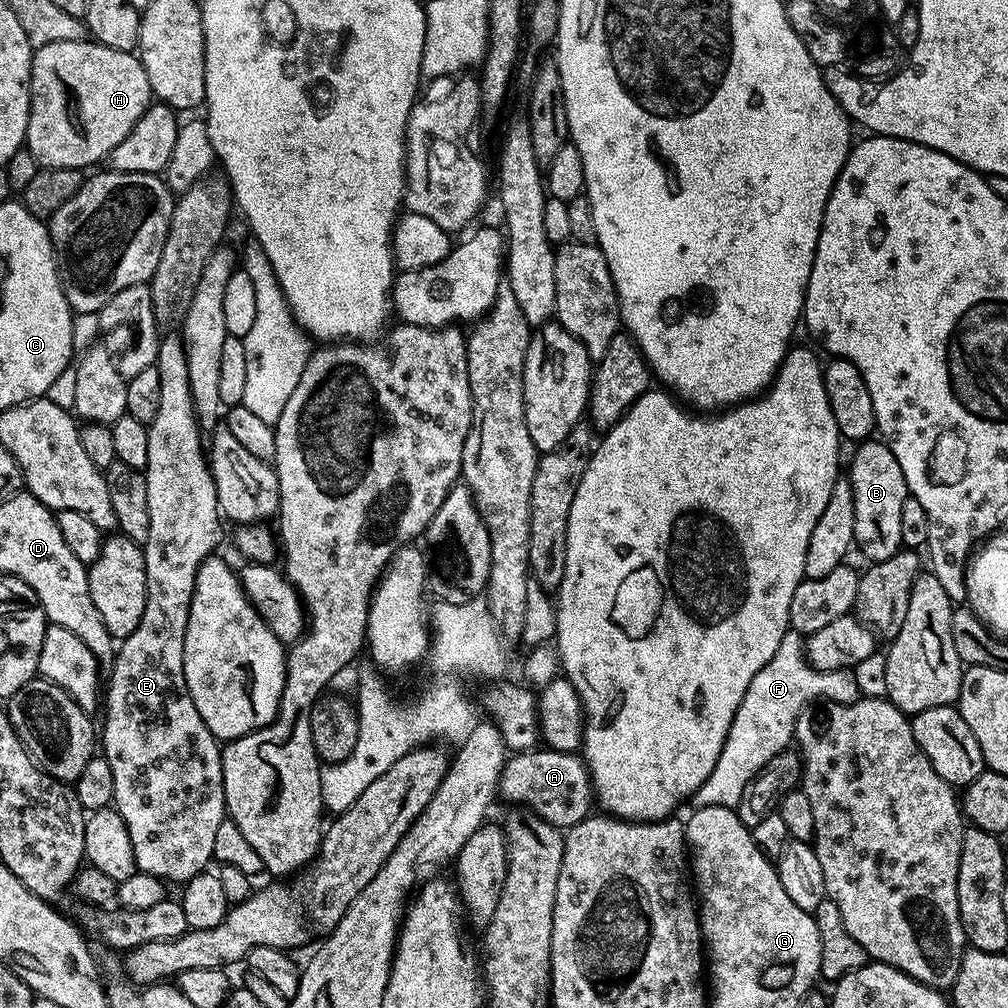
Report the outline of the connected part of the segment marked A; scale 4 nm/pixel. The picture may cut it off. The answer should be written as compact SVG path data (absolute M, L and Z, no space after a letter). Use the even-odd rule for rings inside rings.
M547 746L537 747L531 752L518 752L505 759L498 796L501 801L509 800L509 805L528 808L561 830L573 828L594 808L592 778L587 764L577 753L555 752Z

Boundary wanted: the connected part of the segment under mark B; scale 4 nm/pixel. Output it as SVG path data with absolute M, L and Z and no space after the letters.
M869 438L855 445L852 465L847 465L846 476L854 494L854 544L865 556L865 561L877 564L902 548L902 502L908 497L906 478L898 458L879 438Z

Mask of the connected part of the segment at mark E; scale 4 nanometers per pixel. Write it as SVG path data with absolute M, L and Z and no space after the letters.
M179 335L164 336L156 353L158 379L162 385L162 395L158 405L158 418L154 418L148 425L150 438L150 458L148 465L143 468L146 478L146 506L150 506L150 538L142 545L144 561L146 562L146 610L142 610L142 622L138 622L138 630L124 640L119 641L111 661L112 673L106 676L106 707L103 709L104 732L102 728L102 755L110 762L110 770L114 770L114 807L118 814L122 814L122 822L126 822L126 830L130 830L130 846L134 846L134 862L139 871L156 876L165 882L173 880L176 886L183 885L185 880L194 878L199 872L205 871L213 863L214 833L218 826L226 819L224 807L224 787L222 786L222 762L220 761L221 745L212 731L202 722L202 714L198 714L198 706L194 706L194 698L190 698L190 690L186 686L184 673L184 643L186 642L186 626L190 618L190 602L194 598L194 582L198 578L198 570L202 562L217 551L216 543L220 540L220 520L222 513L220 503L216 500L216 487L212 481L212 469L209 457L206 455L206 444L200 441L202 429L200 421L196 419L192 391L190 390L190 374L186 366L184 342Z

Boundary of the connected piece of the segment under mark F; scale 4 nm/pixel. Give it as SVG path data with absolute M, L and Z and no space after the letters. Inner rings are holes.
M789 631L778 642L778 650L774 650L774 658L754 674L750 686L746 690L746 698L742 698L742 706L738 706L738 714L734 714L734 722L730 722L730 730L726 734L726 742L718 760L714 762L714 770L694 797L696 808L706 806L726 806L737 808L742 798L742 790L756 777L758 770L770 762L779 752L785 751L793 743L796 734L798 714L813 702L831 702L833 704L853 704L861 699L860 684L856 681L855 671L818 670L804 657L805 637L798 632Z

